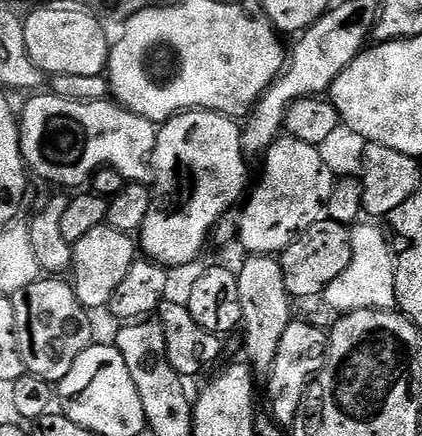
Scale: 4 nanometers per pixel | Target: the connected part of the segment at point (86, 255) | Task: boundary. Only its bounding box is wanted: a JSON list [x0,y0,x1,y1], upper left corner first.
[70,223,138,310]

